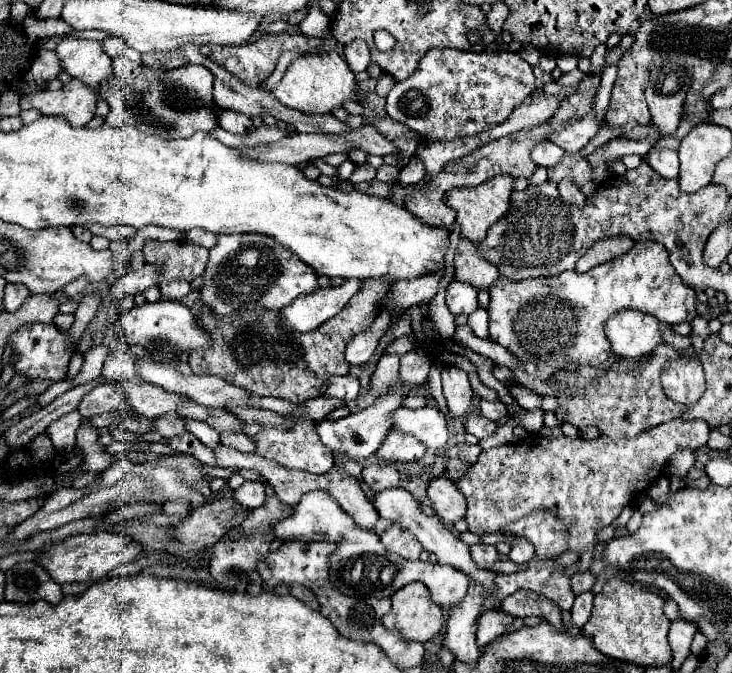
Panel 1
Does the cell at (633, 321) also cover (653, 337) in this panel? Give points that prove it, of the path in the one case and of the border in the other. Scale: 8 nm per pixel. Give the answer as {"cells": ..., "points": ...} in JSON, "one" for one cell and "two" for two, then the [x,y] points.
{"cells":"one","points":[[640,334]]}

